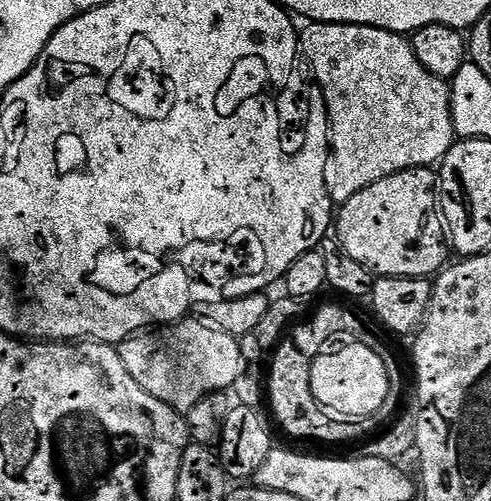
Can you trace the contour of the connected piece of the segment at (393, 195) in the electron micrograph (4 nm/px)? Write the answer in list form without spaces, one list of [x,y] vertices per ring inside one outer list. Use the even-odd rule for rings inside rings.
[[[430,167],[395,172],[389,178],[365,186],[365,190],[353,194],[338,209],[333,228],[339,231],[337,243],[342,252],[379,276],[431,278],[448,263],[445,225],[437,211],[437,176]]]

